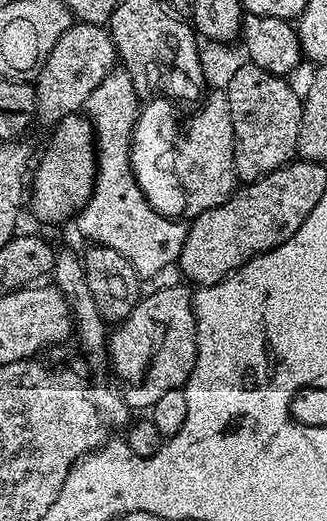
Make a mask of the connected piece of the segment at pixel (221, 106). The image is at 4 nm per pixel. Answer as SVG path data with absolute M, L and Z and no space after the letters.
M221 90L212 91L204 102L190 120L186 132L184 129L171 162L174 179L185 192L184 215L189 218L200 216L207 210L223 205L239 182L235 172L232 112L229 110L226 93Z

